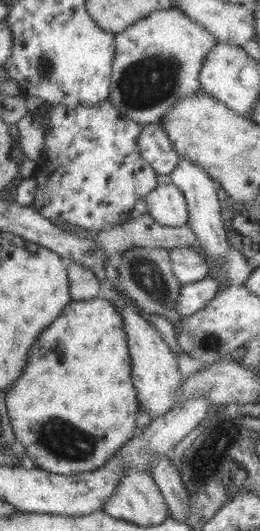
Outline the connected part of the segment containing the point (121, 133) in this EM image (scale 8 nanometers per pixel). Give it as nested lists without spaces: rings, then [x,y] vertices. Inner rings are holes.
[[[109,100],[71,108],[61,104],[45,104],[42,110],[45,129],[44,147],[40,159],[48,165],[78,165],[68,169],[34,168],[36,184],[33,208],[52,221],[63,221],[97,233],[113,228],[124,213],[132,212],[138,199],[156,186],[157,173],[140,155],[138,147],[142,125],[118,111]]]

